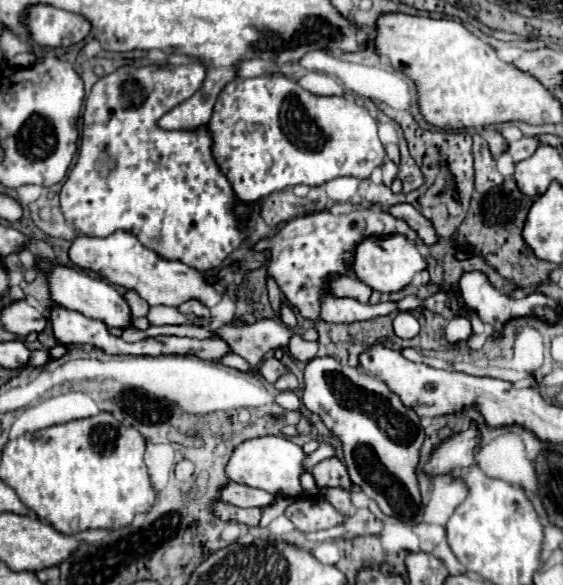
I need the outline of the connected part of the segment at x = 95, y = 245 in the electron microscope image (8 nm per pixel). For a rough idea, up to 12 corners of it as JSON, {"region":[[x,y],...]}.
{"region":[[78,234],[70,260],[150,306],[220,294],[200,272],[164,260],[134,234]]}

